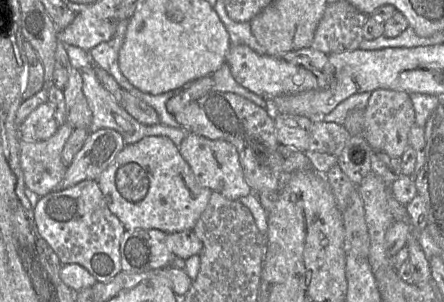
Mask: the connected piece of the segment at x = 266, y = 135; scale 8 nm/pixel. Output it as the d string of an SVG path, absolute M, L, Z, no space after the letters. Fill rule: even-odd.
M209 91L173 115L187 133L212 140L224 140L238 151L246 183L253 194L261 191L279 191L285 174L278 153L279 142L275 134L274 114L235 93Z

